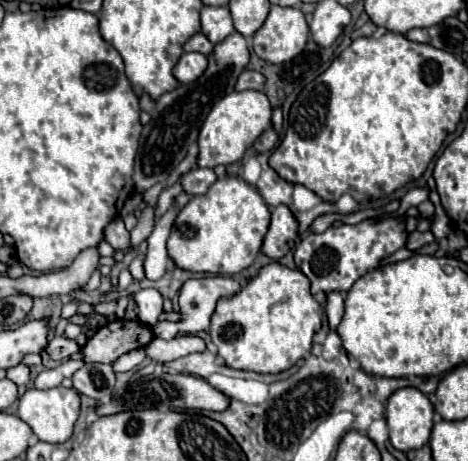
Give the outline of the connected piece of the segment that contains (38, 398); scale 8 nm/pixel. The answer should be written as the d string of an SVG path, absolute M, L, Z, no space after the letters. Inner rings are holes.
M62 385L46 391L28 389L18 401L18 417L30 425L30 429L38 435L40 441L46 441L46 443L68 441L72 437L78 415L80 415L80 395L74 389L66 389Z

